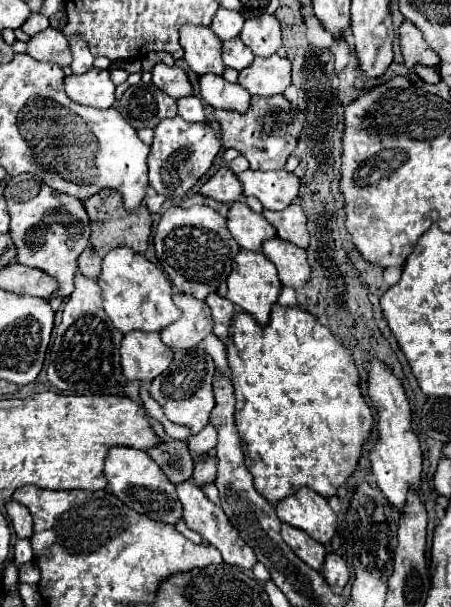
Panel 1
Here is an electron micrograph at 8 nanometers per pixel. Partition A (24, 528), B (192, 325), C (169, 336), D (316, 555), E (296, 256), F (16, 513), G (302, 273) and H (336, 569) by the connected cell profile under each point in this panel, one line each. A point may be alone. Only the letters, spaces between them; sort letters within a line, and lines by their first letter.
A F
B C
D
E G
H

